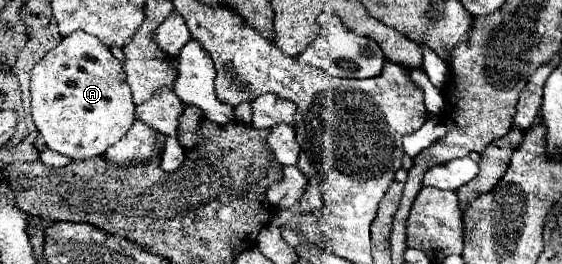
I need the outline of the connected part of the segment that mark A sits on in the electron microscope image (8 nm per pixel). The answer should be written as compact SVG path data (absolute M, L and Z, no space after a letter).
M84 31L64 37L38 61L32 69L30 99L32 117L46 147L72 161L104 155L110 145L128 133L134 121L132 91L122 65L100 39Z

